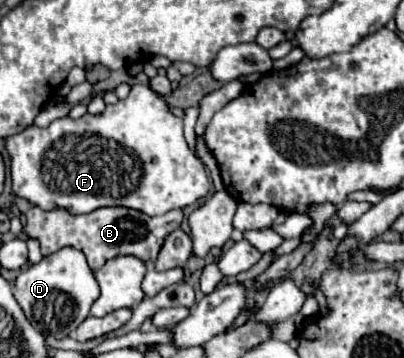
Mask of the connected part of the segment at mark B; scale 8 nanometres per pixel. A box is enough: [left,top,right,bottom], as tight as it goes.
[25,207,183,271]

